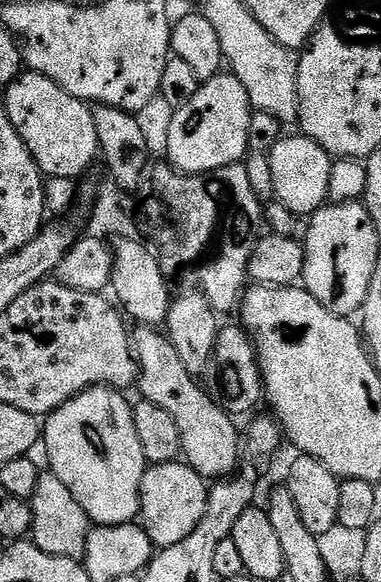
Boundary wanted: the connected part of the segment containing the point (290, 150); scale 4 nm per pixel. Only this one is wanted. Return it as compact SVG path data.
M303 136L281 137L267 151L267 156L270 160L270 176L274 182L275 201L290 208L292 214L311 216L329 201L328 188L334 159L314 140Z

